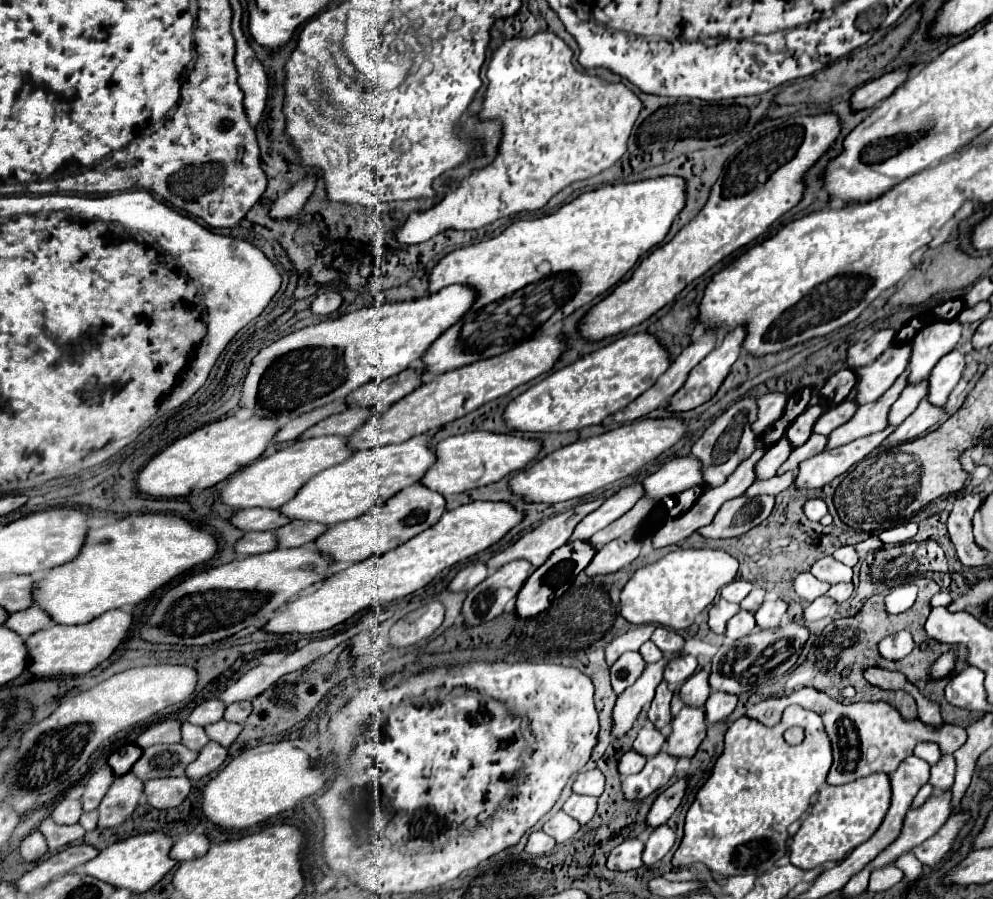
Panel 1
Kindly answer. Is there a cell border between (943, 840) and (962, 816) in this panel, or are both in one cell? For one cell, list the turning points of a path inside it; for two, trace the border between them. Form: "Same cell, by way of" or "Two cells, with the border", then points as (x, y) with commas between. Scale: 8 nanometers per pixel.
Same cell, by way of (952, 829)

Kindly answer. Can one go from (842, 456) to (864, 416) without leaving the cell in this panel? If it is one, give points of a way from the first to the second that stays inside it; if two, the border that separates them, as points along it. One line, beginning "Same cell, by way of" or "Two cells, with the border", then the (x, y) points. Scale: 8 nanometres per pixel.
Two cells, with the border (825, 450), (842, 447), (855, 439), (859, 439), (859, 437), (866, 437), (867, 435), (884, 431), (888, 426)

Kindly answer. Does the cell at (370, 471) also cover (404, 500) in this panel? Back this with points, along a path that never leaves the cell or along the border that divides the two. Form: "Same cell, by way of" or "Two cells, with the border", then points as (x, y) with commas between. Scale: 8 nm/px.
Two cells, with the border (328, 526), (333, 526), (349, 519), (356, 519), (369, 509), (384, 505), (399, 491), (422, 482)

